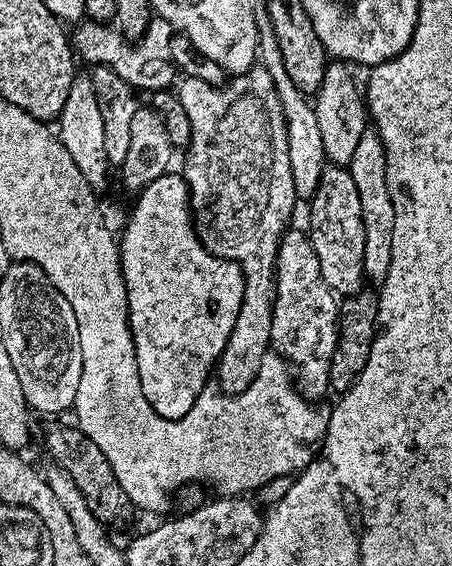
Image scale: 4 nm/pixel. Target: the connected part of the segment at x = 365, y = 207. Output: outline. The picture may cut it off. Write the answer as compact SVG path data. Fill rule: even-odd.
M367 127L364 135L360 135L360 143L348 166L352 180L356 182L356 192L360 195L360 215L364 219L364 271L367 282L381 283L386 280L388 269L392 267L392 230L396 227L396 207L392 207L392 195L388 195L388 179L386 178L386 152L378 130Z

